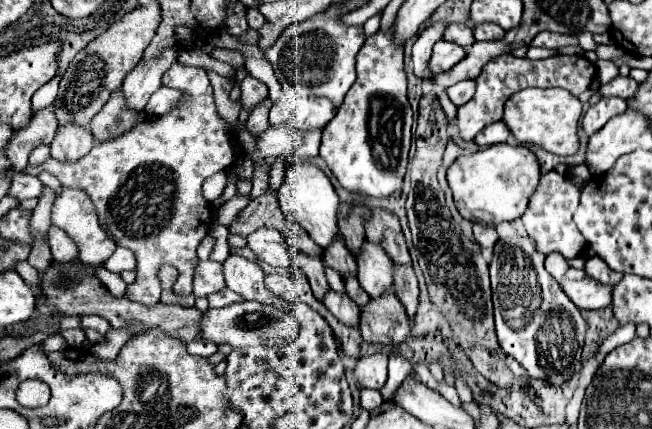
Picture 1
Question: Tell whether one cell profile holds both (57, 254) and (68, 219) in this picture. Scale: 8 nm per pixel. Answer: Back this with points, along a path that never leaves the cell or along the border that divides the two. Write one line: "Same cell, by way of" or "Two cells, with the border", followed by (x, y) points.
Two cells, with the border (53, 226), (64, 230), (73, 240), (73, 243), (76, 243), (78, 259)

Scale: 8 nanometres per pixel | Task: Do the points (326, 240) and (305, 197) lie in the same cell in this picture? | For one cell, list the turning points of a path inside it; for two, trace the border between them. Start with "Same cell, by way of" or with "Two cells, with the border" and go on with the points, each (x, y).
Same cell, by way of (319, 219)

